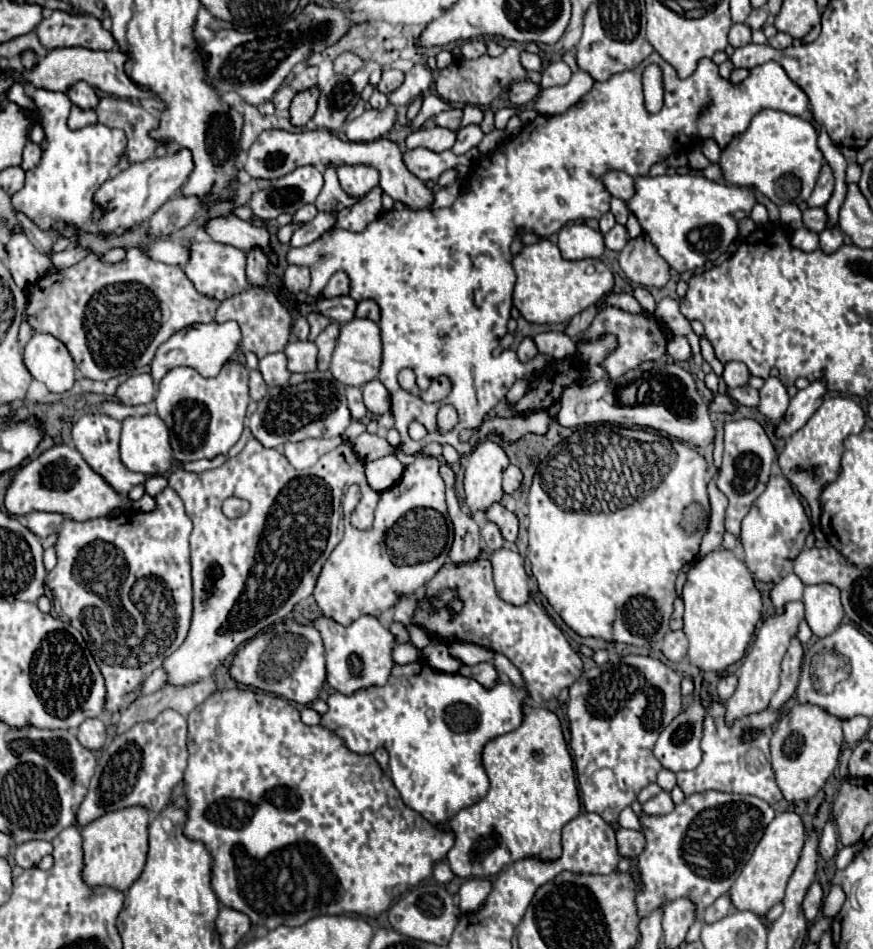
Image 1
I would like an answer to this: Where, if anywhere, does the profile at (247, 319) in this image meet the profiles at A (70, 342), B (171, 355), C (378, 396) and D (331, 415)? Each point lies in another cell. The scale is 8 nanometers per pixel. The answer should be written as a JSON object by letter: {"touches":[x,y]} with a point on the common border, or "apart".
{"A":{"touches":[215,312]},"B":{"touches":[238,328]},"C":"apart","D":"apart"}

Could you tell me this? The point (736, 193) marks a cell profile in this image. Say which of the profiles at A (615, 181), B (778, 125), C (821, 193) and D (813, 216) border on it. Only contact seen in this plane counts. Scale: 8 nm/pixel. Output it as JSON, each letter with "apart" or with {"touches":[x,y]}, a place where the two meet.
{"A":{"touches":[633,190]},"B":{"touches":[739,186]},"C":"apart","D":"apart"}

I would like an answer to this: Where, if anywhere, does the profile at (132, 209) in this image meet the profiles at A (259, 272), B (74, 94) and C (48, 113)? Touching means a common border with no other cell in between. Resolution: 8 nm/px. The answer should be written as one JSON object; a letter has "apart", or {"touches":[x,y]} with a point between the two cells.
{"A":"apart","B":"apart","C":{"touches":[99,202]}}

